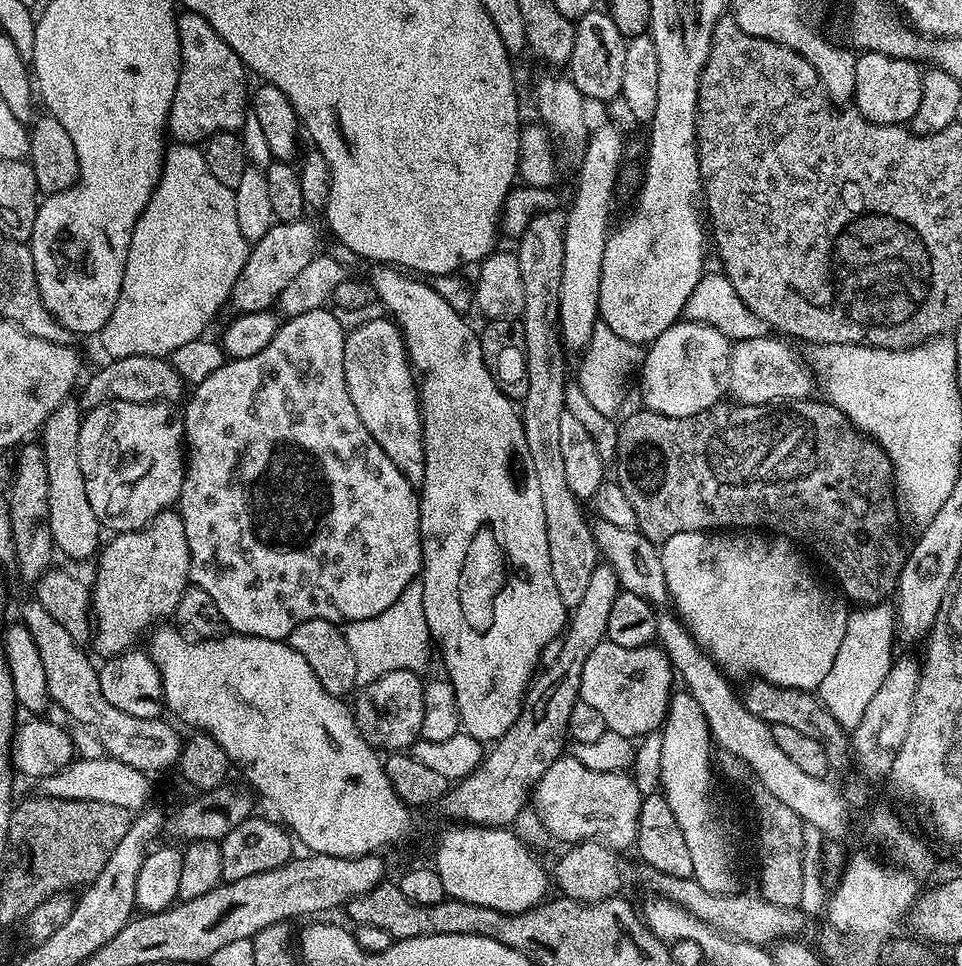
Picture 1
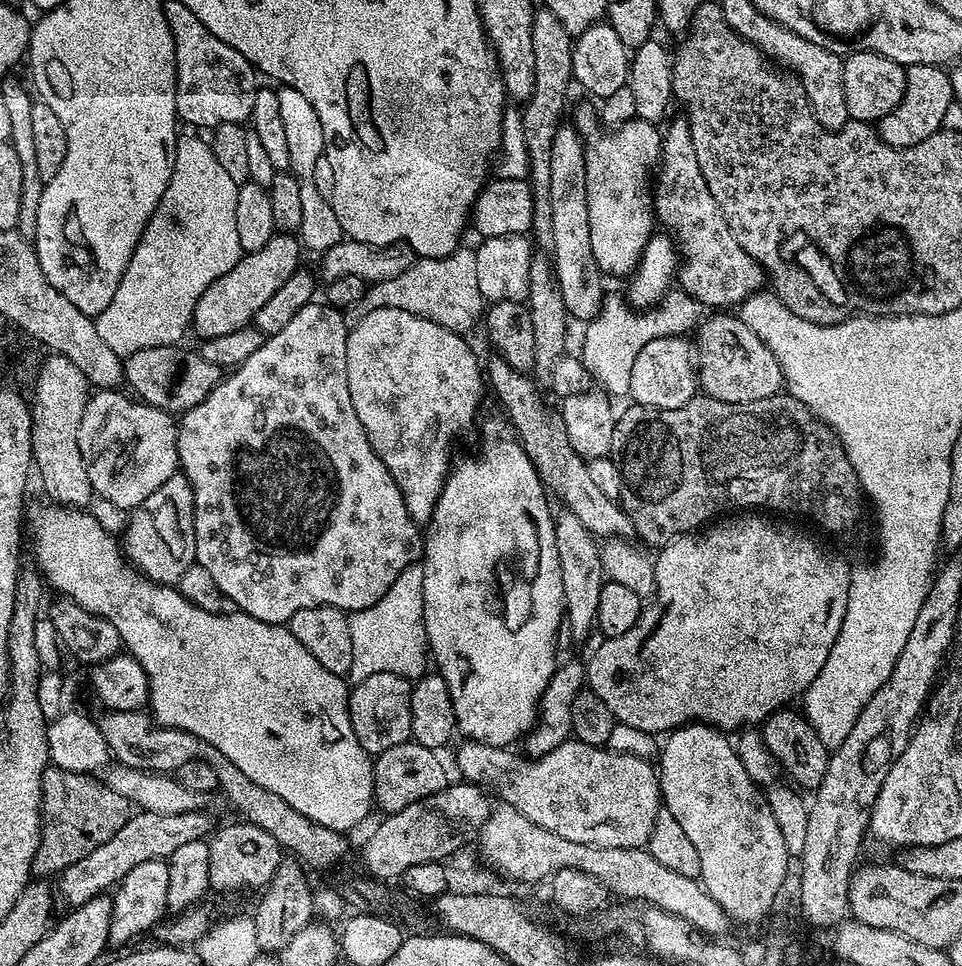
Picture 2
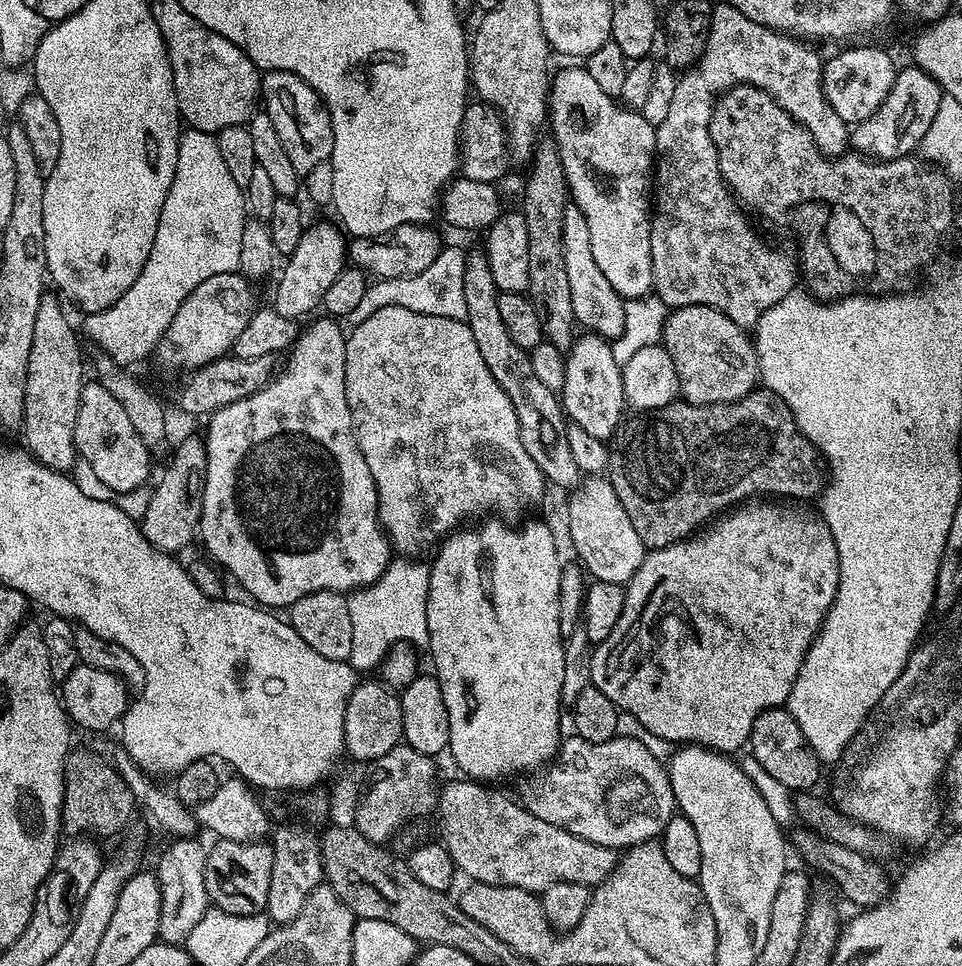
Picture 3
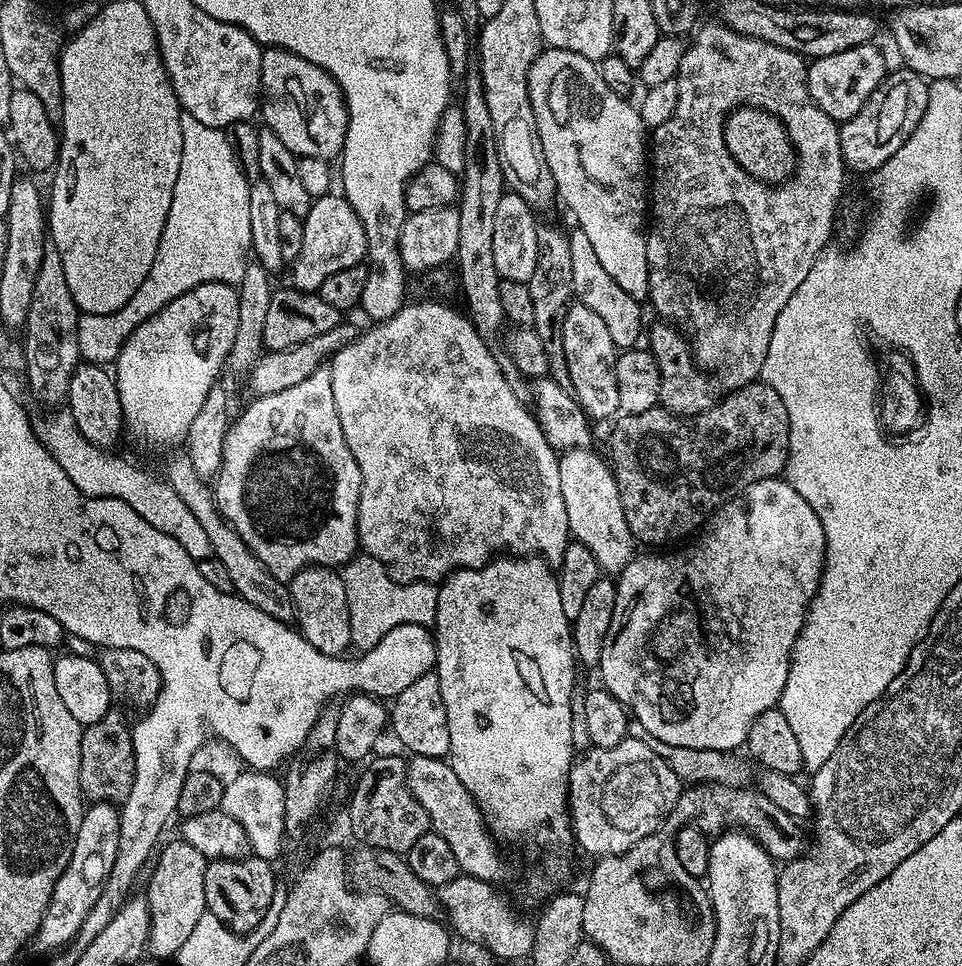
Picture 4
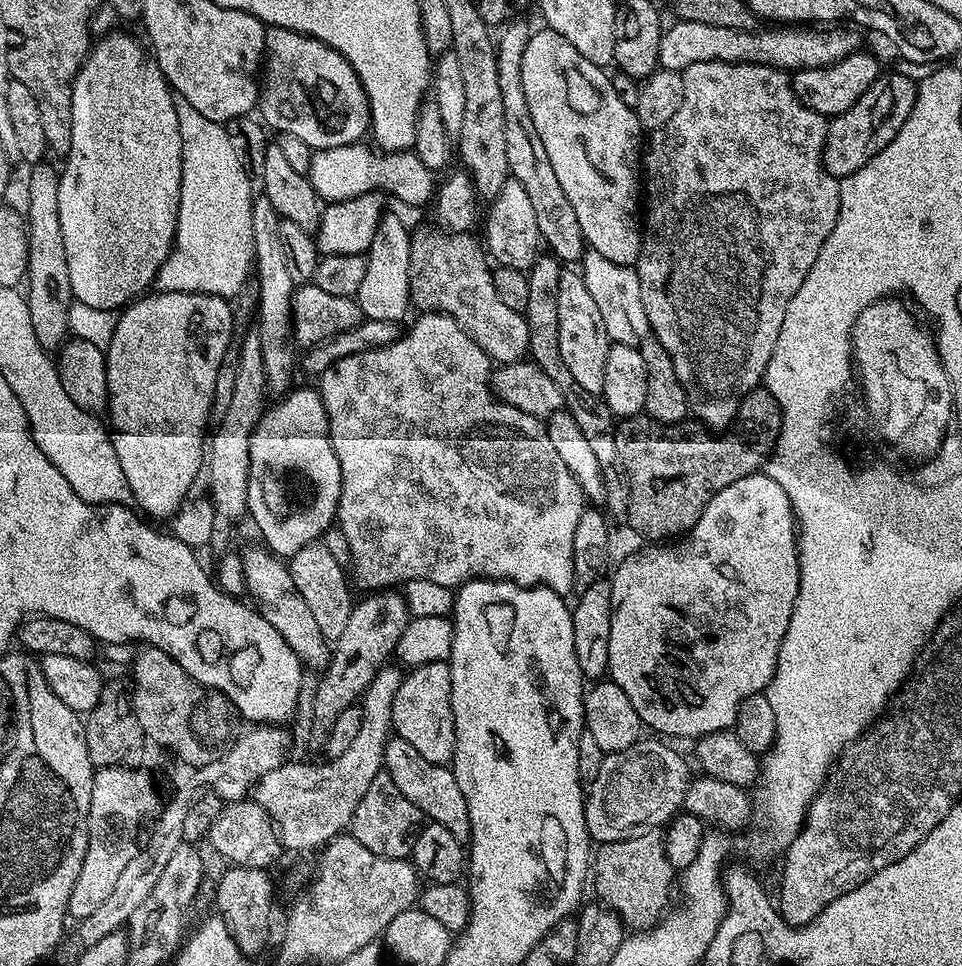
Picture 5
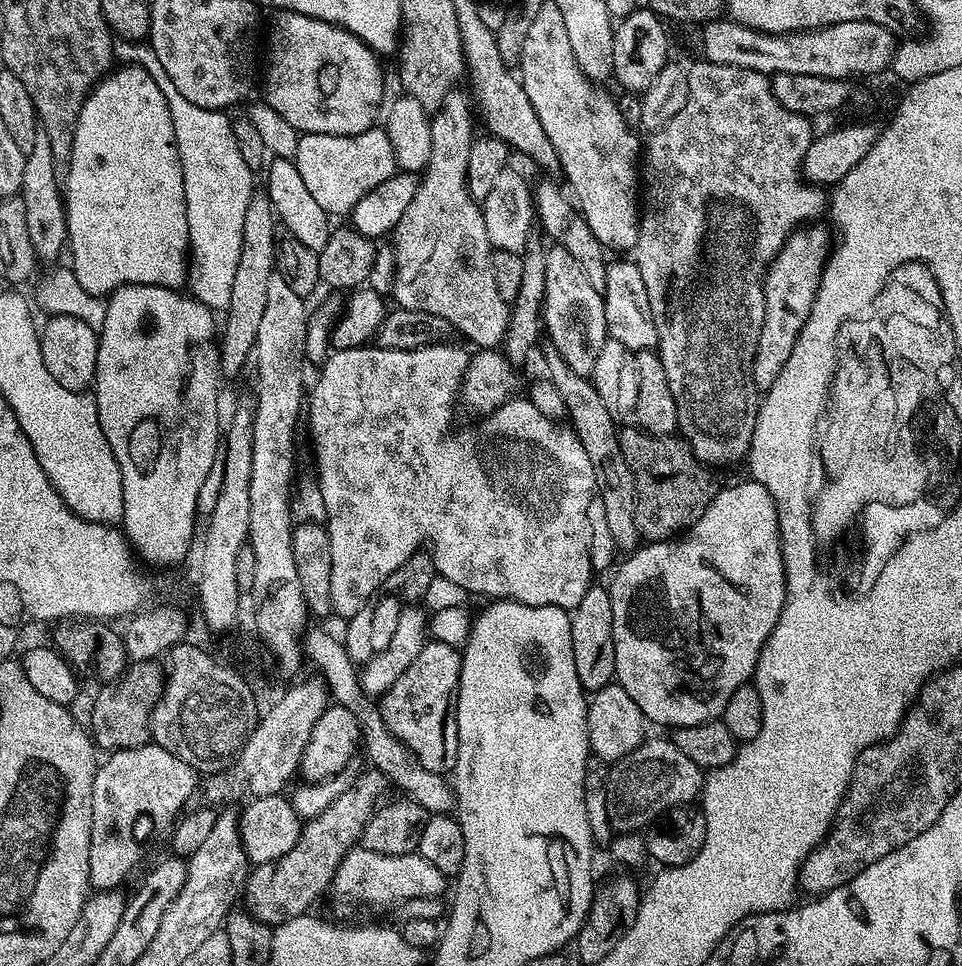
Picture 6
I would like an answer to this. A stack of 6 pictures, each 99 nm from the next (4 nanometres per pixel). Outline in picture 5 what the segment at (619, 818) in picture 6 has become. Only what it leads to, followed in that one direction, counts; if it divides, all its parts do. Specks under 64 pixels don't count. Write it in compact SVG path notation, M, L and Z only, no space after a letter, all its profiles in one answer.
M641 738L623 748L609 751L601 762L598 776L590 781L584 797L584 817L588 835L597 845L625 840L641 830L663 829L685 807L684 799L690 783L688 764L668 745L671 743L656 740Z

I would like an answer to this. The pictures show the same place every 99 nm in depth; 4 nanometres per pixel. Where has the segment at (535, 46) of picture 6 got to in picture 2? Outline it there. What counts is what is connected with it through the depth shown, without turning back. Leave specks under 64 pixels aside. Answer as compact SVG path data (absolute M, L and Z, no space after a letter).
M577 110L574 127L586 138L584 162L588 166L586 202L592 263L601 273L628 278L640 265L648 240L654 234L654 188L650 181L660 158L662 132L653 121L639 118L626 121L618 130L596 132L596 126L598 120L593 110Z

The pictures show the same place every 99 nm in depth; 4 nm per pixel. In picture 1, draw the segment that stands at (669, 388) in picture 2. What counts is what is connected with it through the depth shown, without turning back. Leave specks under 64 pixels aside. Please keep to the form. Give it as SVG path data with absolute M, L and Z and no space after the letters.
M681 319L671 324L666 331L658 334L658 338L647 345L642 356L644 369L640 372L640 388L644 391L643 407L650 412L666 414L670 418L686 418L690 414L698 414L721 399L720 371L725 371L730 360L730 341L714 326L699 324L697 320Z

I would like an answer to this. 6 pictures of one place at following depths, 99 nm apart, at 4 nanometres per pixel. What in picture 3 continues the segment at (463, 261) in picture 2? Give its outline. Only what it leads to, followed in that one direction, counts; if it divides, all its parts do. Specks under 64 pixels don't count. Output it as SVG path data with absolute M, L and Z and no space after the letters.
M441 247L438 258L422 270L422 274L403 276L402 278L376 278L369 283L366 294L354 305L354 310L346 317L349 325L355 326L366 322L370 314L386 306L402 306L402 310L414 310L414 314L430 314L438 318L454 318L467 321L466 289L462 286L462 278L466 275L465 249Z

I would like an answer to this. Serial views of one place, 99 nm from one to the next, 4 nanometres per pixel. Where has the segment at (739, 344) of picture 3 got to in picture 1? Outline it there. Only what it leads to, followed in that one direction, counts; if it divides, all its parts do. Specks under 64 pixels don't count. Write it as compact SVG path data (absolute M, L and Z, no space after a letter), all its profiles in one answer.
M765 334L762 336L751 336L749 340L737 340L735 343L731 345L730 348L730 372L732 368L732 396L731 399L733 401L742 403L742 404L775 404L777 402L783 402L786 400L807 400L809 397L813 395L812 392L812 376L813 373L810 371L809 365L807 363L804 364L800 361L800 356L795 352L794 349L791 348L788 344L789 341L787 339L781 338L776 334Z

